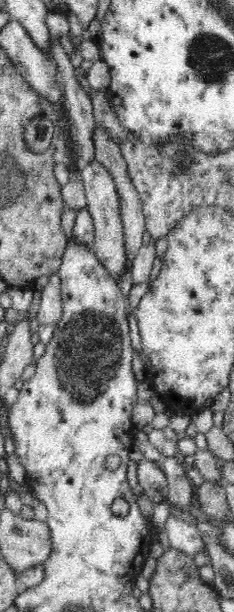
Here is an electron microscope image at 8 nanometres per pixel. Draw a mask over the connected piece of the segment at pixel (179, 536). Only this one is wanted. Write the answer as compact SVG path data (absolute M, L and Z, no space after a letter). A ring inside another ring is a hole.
M170 515L164 531L172 549L182 551L191 557L194 557L199 552L207 553L205 541L202 540L199 532L194 526L186 524L184 520Z

